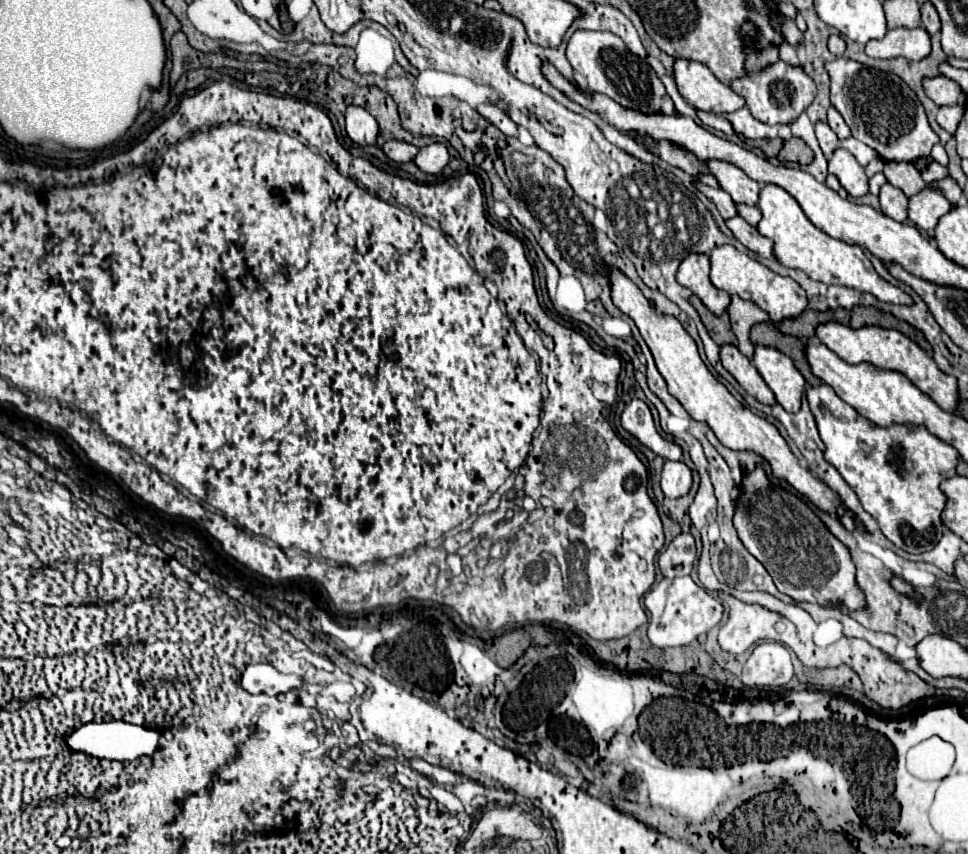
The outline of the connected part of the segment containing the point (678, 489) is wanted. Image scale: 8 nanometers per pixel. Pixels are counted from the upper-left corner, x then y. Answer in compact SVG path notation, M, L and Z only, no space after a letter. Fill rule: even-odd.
M665 461L661 473L661 489L665 497L683 497L689 493L693 483L691 469L681 461Z

